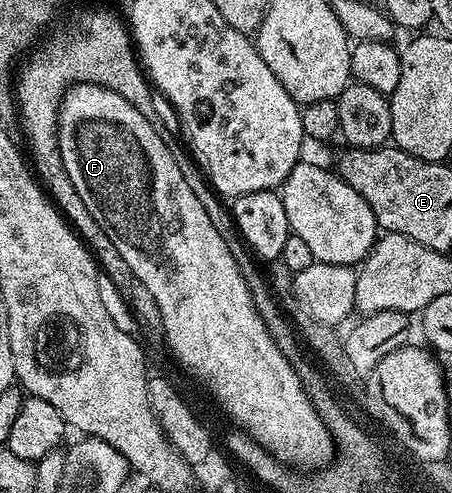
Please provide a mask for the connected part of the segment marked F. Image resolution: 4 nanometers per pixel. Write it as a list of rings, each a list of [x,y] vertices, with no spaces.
[[[77,82],[67,87],[63,92],[61,101],[57,106],[57,125],[59,128],[59,147],[61,148],[61,160],[65,164],[65,172],[69,172],[69,180],[73,180],[73,188],[77,188],[77,196],[81,196],[81,204],[89,208],[89,216],[101,224],[105,236],[113,240],[113,248],[121,252],[125,259],[125,264],[129,264],[133,276],[137,276],[139,286],[145,291],[146,297],[156,301],[157,312],[163,321],[161,338],[167,341],[167,346],[171,349],[171,354],[196,378],[197,381],[203,382],[203,386],[209,393],[215,397],[215,402],[232,418],[234,425],[239,427],[260,446],[264,446],[268,452],[279,460],[287,461],[291,464],[302,464],[306,467],[314,467],[326,461],[327,451],[332,451],[333,443],[331,433],[321,424],[319,414],[315,411],[315,406],[311,402],[310,396],[307,395],[307,389],[303,387],[303,381],[297,376],[295,367],[291,359],[279,351],[279,346],[273,340],[273,336],[267,331],[267,326],[261,320],[257,308],[253,304],[253,296],[245,284],[245,280],[239,271],[237,260],[233,252],[229,252],[229,244],[213,228],[213,220],[209,220],[209,212],[205,212],[205,204],[197,200],[197,192],[185,184],[185,176],[181,176],[181,168],[177,168],[177,160],[173,152],[165,144],[163,134],[155,131],[156,123],[152,119],[141,116],[125,96],[121,96],[112,90],[106,90],[98,82]]]

